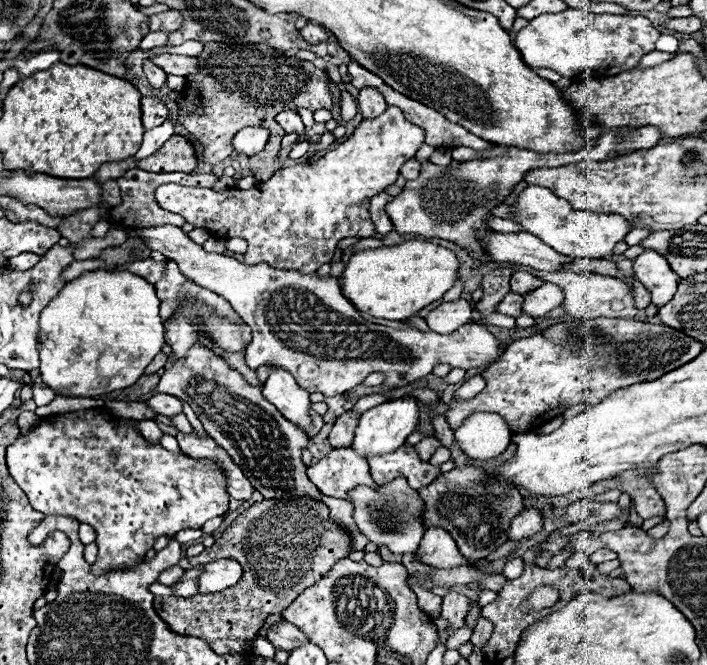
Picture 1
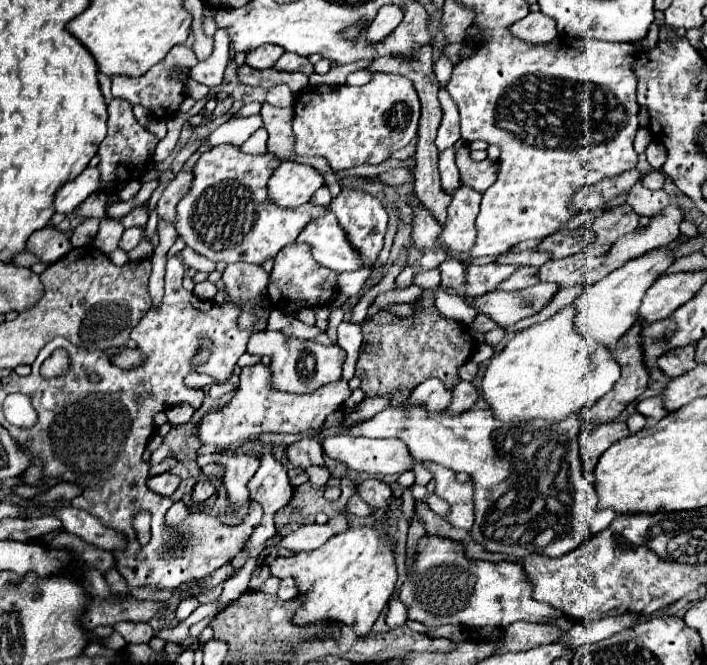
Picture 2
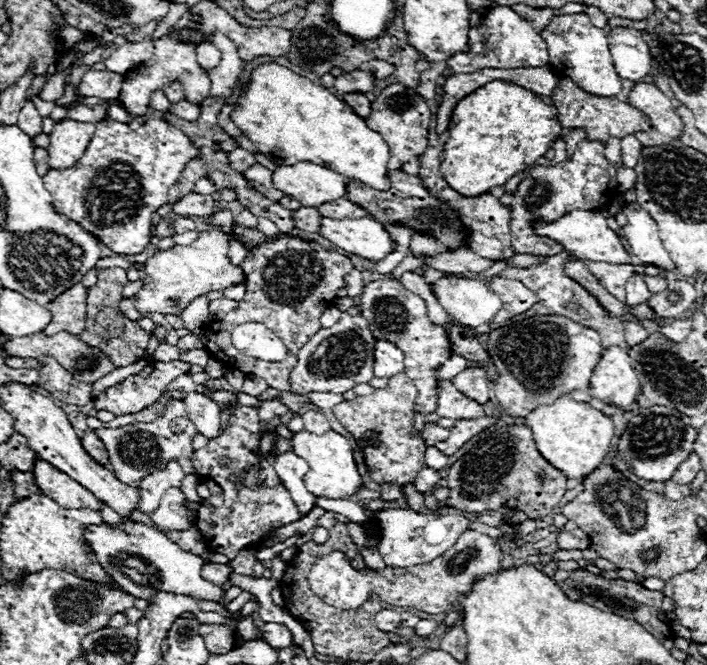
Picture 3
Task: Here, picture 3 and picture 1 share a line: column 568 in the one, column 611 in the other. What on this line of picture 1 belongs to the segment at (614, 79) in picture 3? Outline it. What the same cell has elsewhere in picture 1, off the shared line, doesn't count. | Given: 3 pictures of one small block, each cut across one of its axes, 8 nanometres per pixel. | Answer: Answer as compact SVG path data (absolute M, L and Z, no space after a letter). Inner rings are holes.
M568 8L558 14L542 14L530 20L530 24L516 34L514 46L530 68L550 68L562 78L580 82L591 74L592 77L613 77L618 76L618 72L636 68L638 60L654 50L654 40L658 40L658 36L660 32L644 16L594 14L590 10Z

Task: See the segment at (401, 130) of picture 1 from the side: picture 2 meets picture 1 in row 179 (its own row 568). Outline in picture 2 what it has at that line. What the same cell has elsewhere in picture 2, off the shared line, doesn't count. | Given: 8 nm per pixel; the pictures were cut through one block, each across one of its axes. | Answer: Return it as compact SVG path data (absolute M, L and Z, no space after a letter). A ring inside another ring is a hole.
M376 524L352 526L310 552L292 554L290 558L278 556L270 564L270 570L272 576L278 578L292 576L298 582L300 596L308 594L294 616L296 624L302 626L316 620L336 620L350 624L360 636L370 634L370 628L388 604L398 578L394 540L378 530Z

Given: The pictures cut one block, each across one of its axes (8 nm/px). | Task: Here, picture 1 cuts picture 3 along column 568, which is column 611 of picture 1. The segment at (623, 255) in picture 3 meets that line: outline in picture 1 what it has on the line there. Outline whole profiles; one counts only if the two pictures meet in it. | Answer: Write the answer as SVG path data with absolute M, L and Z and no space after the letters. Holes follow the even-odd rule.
M528 186L512 208L512 220L516 220L524 232L538 236L544 244L574 258L608 258L614 250L614 244L618 244L618 240L624 240L624 236L630 232L630 224L628 220L624 220L624 216L572 210L566 200L556 198L542 186Z

